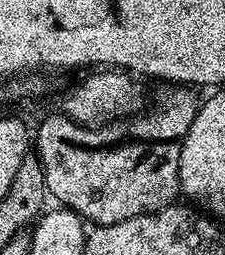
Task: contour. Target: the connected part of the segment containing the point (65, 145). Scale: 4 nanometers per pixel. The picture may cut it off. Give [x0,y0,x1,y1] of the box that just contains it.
[35,87,201,226]

